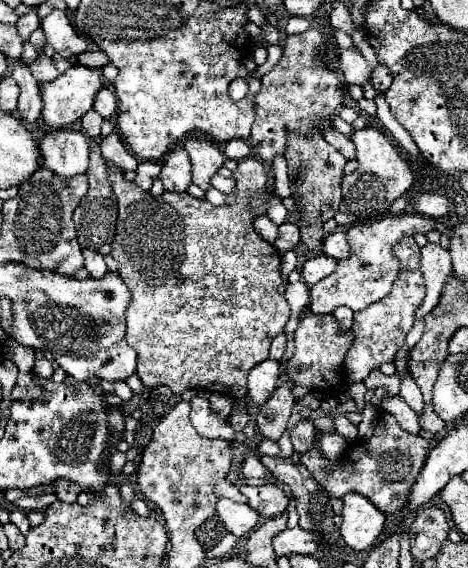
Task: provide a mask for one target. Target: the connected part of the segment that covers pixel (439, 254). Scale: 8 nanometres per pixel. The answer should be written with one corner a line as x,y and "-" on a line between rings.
426,243
420,249
420,271
426,285
426,295
424,295
422,305
414,313
414,327
406,335
406,341
402,345
404,351
410,351
420,341
422,329
424,329
424,315
428,315
432,307
438,305
444,281
452,273
450,253
442,249
438,243

